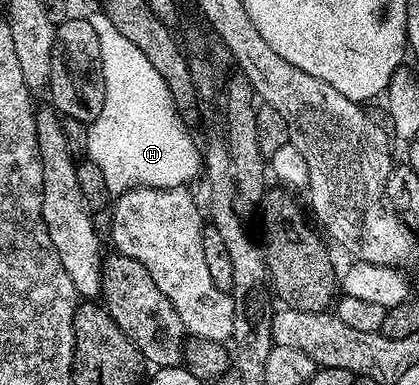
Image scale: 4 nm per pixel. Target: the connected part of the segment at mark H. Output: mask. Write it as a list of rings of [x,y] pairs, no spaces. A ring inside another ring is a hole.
[[[113,34],[112,44],[102,46],[102,65],[104,66],[104,104],[102,113],[88,127],[89,145],[87,158],[102,169],[106,176],[106,185],[113,196],[129,191],[132,187],[182,187],[191,184],[195,175],[202,171],[202,155],[198,143],[184,132],[186,126],[181,112],[177,111],[170,97],[170,89],[150,65],[150,57],[138,49],[138,45],[130,45],[126,37]]]

